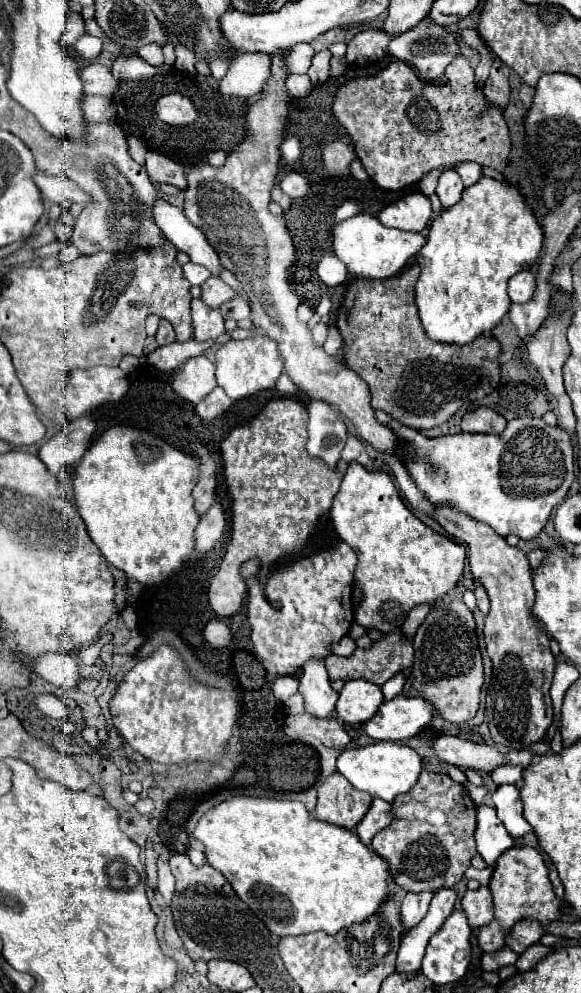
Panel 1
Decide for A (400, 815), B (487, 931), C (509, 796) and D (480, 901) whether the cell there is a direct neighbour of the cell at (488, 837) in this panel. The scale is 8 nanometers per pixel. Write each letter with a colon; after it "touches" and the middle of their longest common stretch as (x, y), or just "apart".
A: touches (475, 829)
B: touches (502, 853)
C: touches (500, 820)
D: apart

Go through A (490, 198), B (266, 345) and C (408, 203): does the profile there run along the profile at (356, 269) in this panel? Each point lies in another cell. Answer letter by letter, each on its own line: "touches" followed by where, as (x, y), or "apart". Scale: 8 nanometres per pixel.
A: touches (421, 247)
B: apart
C: touches (395, 227)

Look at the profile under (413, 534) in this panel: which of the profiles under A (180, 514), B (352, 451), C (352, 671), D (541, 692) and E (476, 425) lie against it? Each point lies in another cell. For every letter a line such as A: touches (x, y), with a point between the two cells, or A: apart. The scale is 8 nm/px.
A: apart
B: touches (357, 462)
C: touches (391, 631)
D: touches (464, 546)
E: apart

